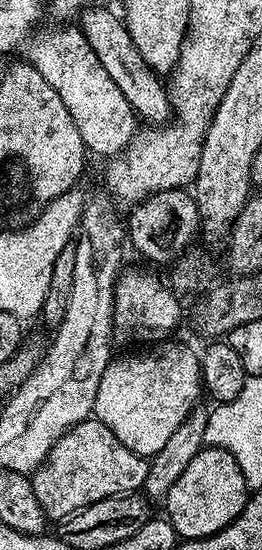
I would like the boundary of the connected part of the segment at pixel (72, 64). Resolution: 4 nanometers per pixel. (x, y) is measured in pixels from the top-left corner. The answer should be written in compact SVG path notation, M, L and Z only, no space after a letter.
M56 27L49 33L40 33L28 45L27 60L36 68L38 75L58 91L58 99L66 103L66 111L74 119L82 135L82 143L89 154L97 153L103 159L119 157L138 132L136 113L126 103L126 95L118 91L114 79L106 75L106 67L94 55L78 27Z

